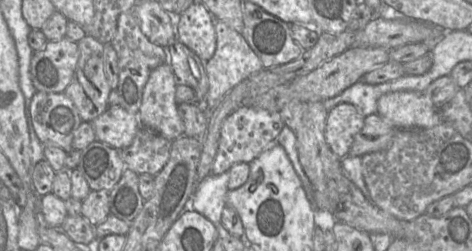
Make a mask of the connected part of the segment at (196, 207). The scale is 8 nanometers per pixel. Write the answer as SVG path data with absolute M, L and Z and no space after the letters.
M229 172L206 177L187 202L187 210L193 210L213 224L221 224L223 209L226 207Z

